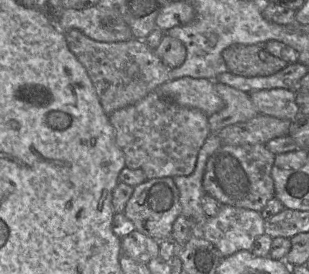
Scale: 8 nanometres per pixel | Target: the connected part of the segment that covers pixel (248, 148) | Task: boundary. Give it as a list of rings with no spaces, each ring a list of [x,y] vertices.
[[[264,144],[222,145],[207,160],[202,186],[221,205],[261,212],[275,197],[271,171],[275,155]]]

